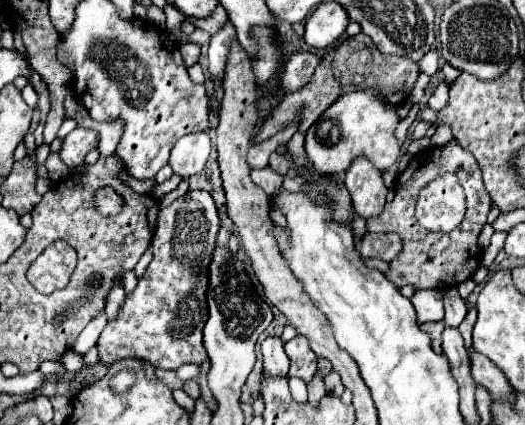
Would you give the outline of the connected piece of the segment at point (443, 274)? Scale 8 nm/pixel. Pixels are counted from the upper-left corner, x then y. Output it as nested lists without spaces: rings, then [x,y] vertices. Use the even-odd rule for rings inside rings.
[[[456,140],[440,148],[434,146],[414,156],[408,168],[402,174],[398,174],[394,192],[396,196],[392,202],[386,202],[384,212],[378,214],[378,218],[366,220],[368,232],[394,232],[402,240],[400,254],[388,262],[390,270],[386,272],[386,278],[398,288],[404,284],[410,284],[416,290],[418,288],[450,288],[454,284],[468,280],[482,260],[482,248],[478,246],[478,234],[482,226],[486,224],[486,216],[490,212],[490,196],[484,190],[482,170],[478,162],[474,160],[474,156],[466,152]],[[446,172],[460,178],[460,184],[466,194],[466,214],[460,226],[452,230],[450,234],[430,234],[430,230],[422,230],[422,226],[418,226],[418,220],[414,216],[418,190],[422,190],[422,186],[426,186],[430,180]]]

